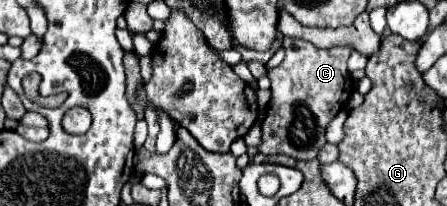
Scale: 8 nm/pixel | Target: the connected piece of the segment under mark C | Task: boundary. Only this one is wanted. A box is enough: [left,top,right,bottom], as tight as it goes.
[258,38,354,160]

